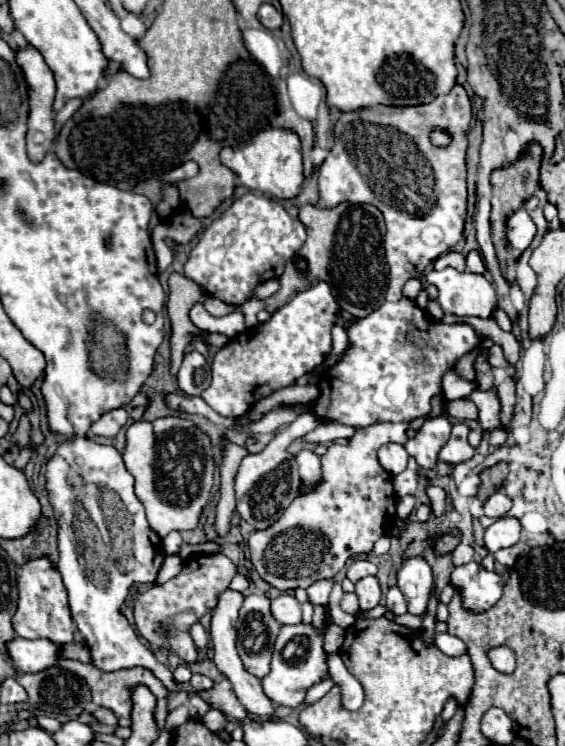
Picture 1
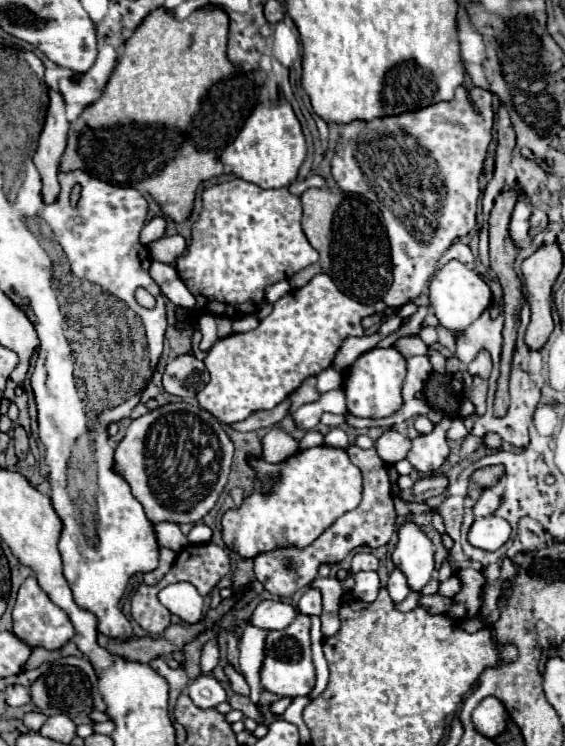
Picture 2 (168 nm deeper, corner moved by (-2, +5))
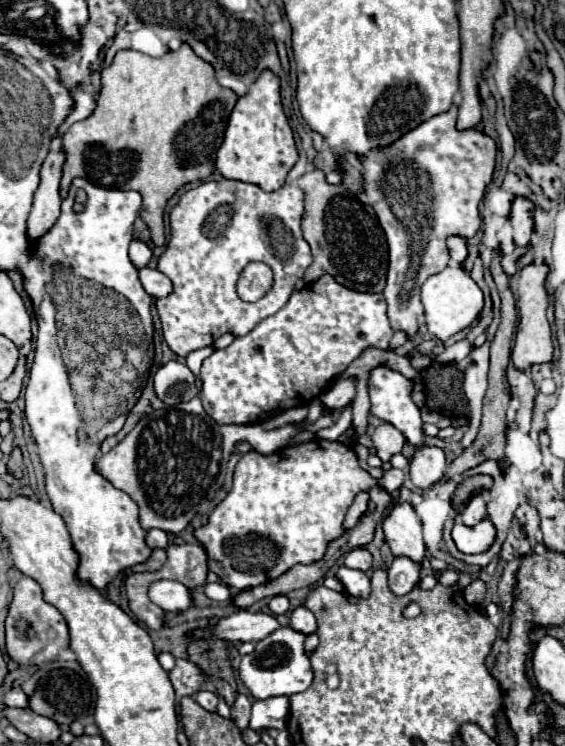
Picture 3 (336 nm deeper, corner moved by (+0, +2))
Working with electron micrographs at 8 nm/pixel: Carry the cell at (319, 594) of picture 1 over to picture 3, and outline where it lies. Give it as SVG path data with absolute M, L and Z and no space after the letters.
M298 606L290 616L290 626L292 626L292 630L296 630L300 634L310 636L316 632L316 618L304 606Z

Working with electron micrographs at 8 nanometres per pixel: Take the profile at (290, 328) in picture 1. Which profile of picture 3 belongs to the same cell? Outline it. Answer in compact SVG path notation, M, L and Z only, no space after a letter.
M324 274L312 286L294 292L276 316L268 316L268 320L256 324L246 336L236 338L224 350L212 352L202 362L202 406L218 424L262 424L288 408L316 400L366 348L386 348L392 334L382 294L350 290L330 274Z

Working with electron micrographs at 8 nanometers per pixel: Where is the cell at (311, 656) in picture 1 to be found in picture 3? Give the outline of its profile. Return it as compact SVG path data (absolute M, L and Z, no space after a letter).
M278 628L264 640L256 642L252 654L242 656L238 678L242 678L242 682L248 686L250 694L256 700L266 700L274 696L292 696L304 692L312 684L312 668L308 656L304 654L304 640L306 636L300 636L300 632L292 632L292 628Z

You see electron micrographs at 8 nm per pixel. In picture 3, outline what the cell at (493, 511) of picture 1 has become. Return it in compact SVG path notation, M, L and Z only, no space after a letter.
M474 496L466 508L460 512L460 520L466 524L466 526L474 526L478 524L480 520L486 518L486 502L482 496Z

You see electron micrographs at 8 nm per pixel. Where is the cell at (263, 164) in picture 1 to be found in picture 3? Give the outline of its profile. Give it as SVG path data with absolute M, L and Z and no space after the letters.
M264 70L248 92L236 100L228 116L222 146L216 152L216 170L228 180L250 182L264 192L274 192L284 184L296 160L298 152L292 128L282 110L278 76L272 70Z

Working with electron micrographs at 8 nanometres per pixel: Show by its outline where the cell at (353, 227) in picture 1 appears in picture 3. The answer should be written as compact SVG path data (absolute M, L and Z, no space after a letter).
M322 170L306 172L298 178L298 186L306 196L302 232L314 256L304 280L310 284L328 272L336 282L348 288L358 288L360 292L382 292L388 270L388 244L374 210L342 186L328 184Z

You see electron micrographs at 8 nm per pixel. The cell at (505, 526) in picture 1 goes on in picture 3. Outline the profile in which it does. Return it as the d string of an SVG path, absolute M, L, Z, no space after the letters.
M482 520L476 526L466 526L466 524L456 524L452 528L452 540L456 548L464 554L480 554L488 550L494 542L494 526L490 520Z

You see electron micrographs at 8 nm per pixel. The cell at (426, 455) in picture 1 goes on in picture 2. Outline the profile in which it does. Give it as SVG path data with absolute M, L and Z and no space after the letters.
M448 415L442 417L440 423L434 425L430 433L418 435L412 439L412 449L408 453L408 461L422 473L422 475L432 475L436 473L442 463L446 461L450 447L446 439L446 431L450 429L452 419Z

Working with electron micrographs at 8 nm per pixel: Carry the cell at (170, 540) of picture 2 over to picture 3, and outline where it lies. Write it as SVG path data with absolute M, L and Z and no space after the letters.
M152 528L148 530L146 534L146 544L150 548L166 548L168 546L168 534L164 530L158 530L158 528Z

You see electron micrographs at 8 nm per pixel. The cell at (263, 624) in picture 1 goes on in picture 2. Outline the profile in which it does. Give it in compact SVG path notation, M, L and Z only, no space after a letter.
M252 621L246 623L242 639L240 639L240 671L244 673L246 681L252 689L252 703L258 703L264 687L260 683L260 671L264 663L264 651L266 651L266 635L268 631L254 625Z

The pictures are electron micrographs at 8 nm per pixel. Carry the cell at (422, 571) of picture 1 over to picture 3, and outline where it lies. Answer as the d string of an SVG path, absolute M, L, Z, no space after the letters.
M396 500L388 508L382 530L394 556L408 556L418 564L424 560L426 546L422 540L422 524L408 502Z

